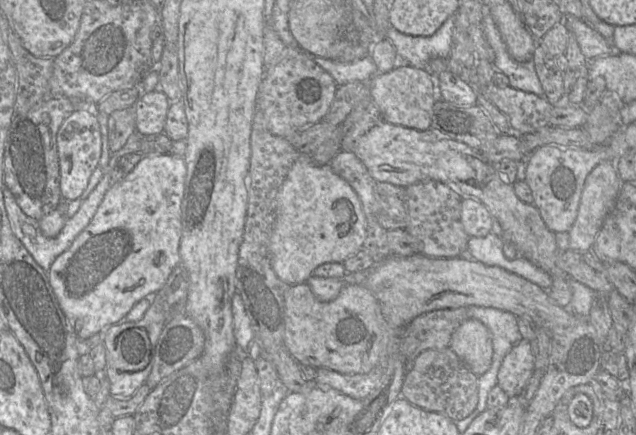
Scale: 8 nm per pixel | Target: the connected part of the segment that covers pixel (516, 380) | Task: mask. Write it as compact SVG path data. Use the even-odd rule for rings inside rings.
M522 338L504 357L497 375L497 386L510 399L518 397L534 370L531 341Z

